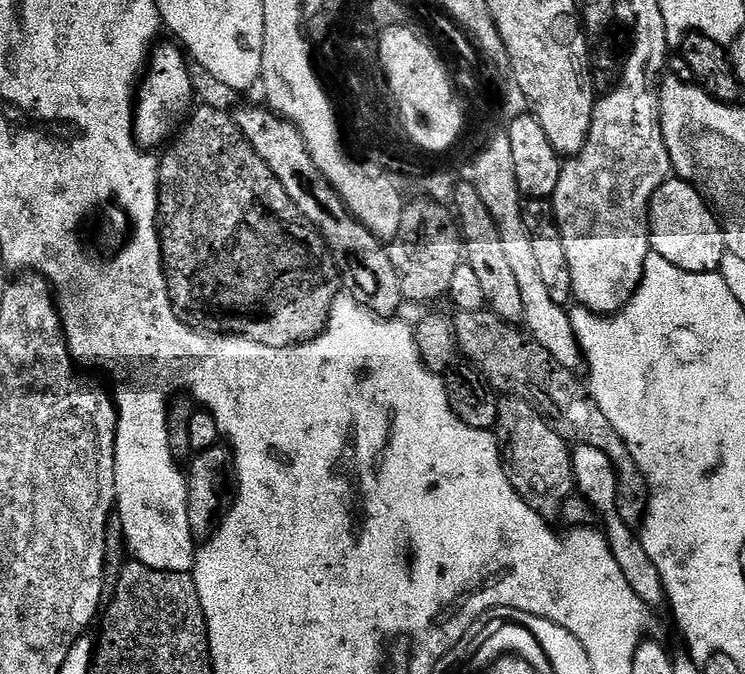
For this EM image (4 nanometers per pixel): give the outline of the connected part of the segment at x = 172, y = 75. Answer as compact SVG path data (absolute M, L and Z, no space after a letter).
M157 43L151 49L150 55L147 57L146 71L143 73L142 83L138 88L138 99L134 104L132 130L136 143L145 150L156 150L159 144L167 145L173 139L174 133L181 127L182 121L189 111L188 103L193 103L194 100L187 69L189 61L186 59L185 53L175 43L172 43L173 45L159 44Z

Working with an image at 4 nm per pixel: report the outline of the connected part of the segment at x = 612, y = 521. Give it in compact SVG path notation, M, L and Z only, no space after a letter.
M577 444L571 449L572 458L572 478L579 495L583 496L597 513L604 512L603 531L606 539L612 548L614 558L618 566L622 566L622 574L626 574L626 582L634 590L641 603L658 604L665 599L664 583L662 574L654 562L650 562L650 554L641 546L637 533L631 528L627 528L620 522L620 515L616 512L616 495L618 494L618 482L616 481L616 471L614 470L610 458L602 454L602 450L594 450L594 446Z

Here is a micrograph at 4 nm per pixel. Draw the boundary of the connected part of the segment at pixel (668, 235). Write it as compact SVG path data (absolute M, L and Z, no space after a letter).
M669 178L662 186L658 186L658 190L652 195L652 202L648 206L648 226L651 234L651 251L655 255L666 258L666 262L687 272L714 272L719 269L726 251L724 231L720 229L720 221L700 197L698 190L689 186L685 180Z

